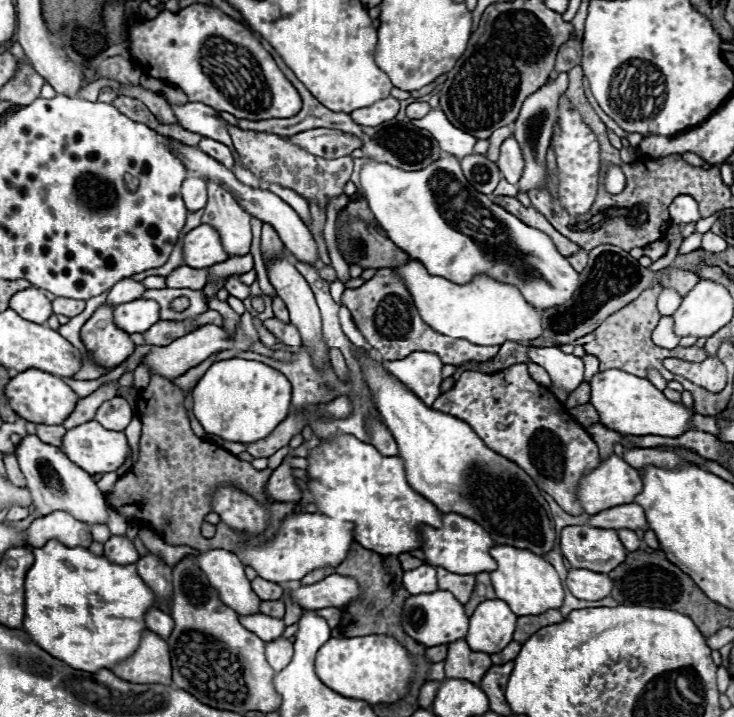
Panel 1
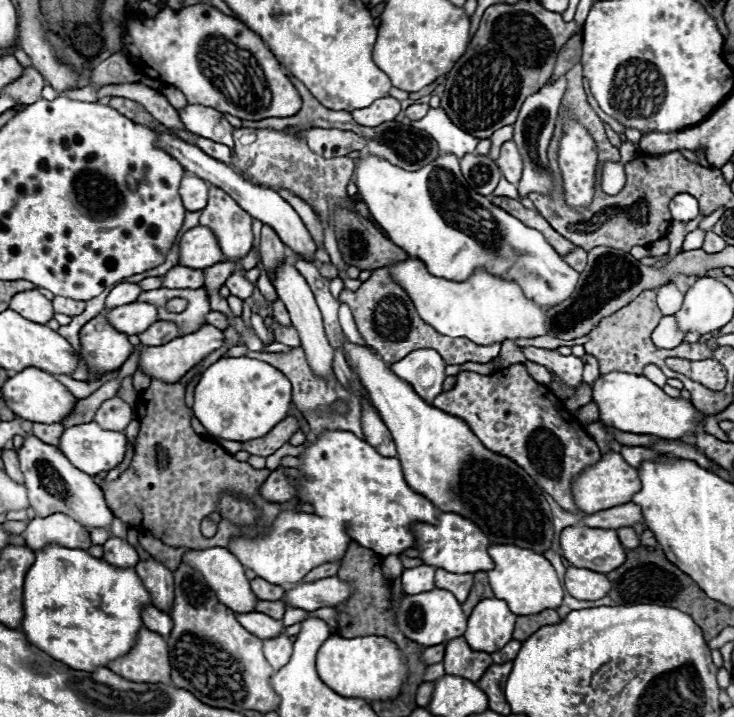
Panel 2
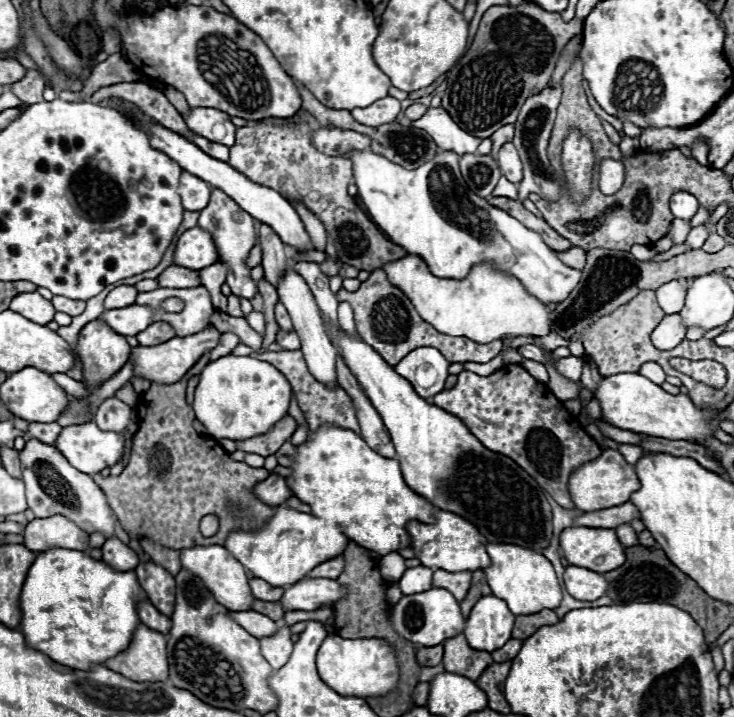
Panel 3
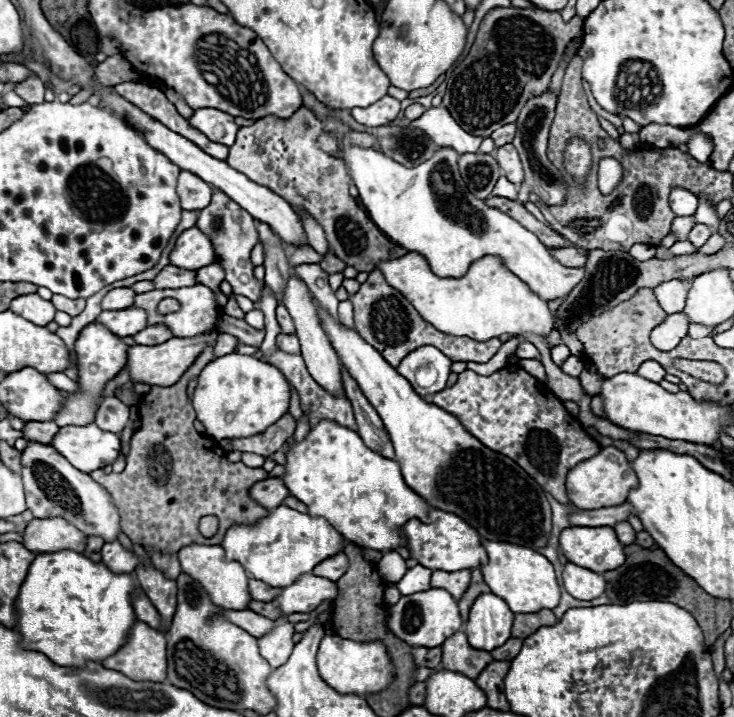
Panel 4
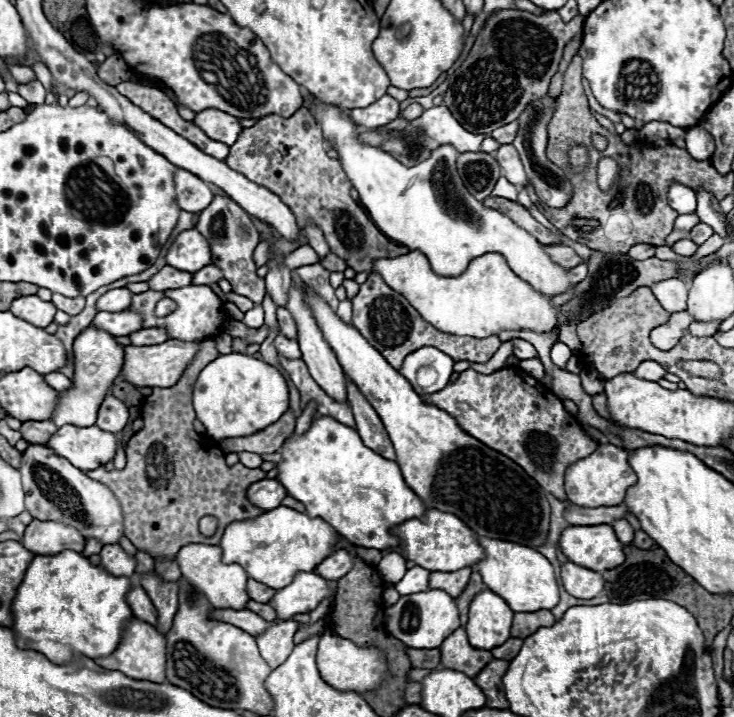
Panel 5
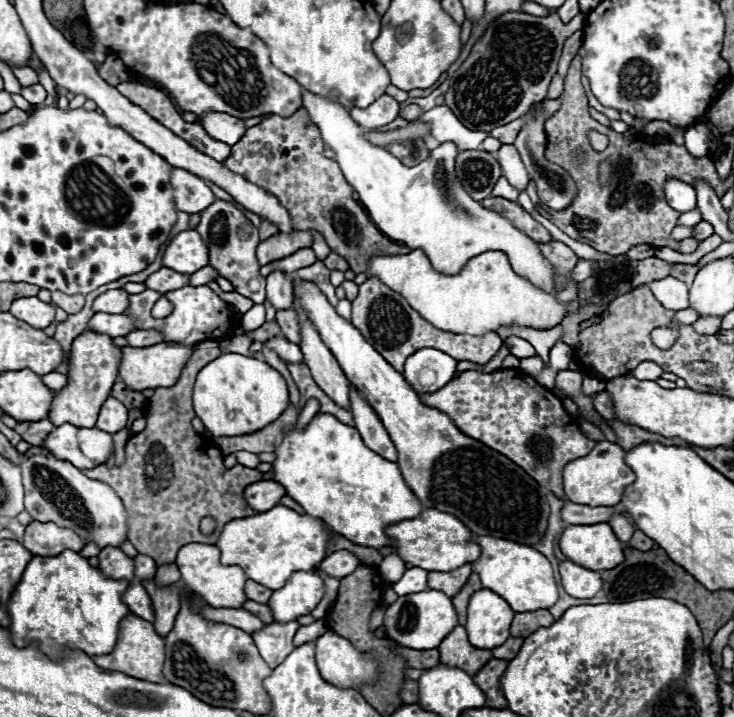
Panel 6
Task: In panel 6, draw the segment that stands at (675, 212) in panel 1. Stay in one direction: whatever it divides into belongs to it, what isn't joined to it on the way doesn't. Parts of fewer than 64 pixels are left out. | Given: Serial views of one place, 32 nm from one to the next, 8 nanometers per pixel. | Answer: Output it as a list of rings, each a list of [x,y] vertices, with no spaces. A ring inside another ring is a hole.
[[[676,178],[666,182],[666,200],[678,212],[690,212],[696,208],[696,190],[690,184],[684,184]]]

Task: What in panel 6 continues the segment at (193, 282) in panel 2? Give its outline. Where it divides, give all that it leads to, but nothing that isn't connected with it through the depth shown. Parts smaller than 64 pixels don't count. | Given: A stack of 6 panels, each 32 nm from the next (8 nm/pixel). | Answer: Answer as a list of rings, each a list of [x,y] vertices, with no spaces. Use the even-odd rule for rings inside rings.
[[[160,268],[158,272],[154,272],[152,276],[148,276],[148,280],[144,282],[150,290],[158,290],[158,292],[168,292],[168,290],[176,290],[182,286],[188,286],[188,274],[180,274],[172,268]]]

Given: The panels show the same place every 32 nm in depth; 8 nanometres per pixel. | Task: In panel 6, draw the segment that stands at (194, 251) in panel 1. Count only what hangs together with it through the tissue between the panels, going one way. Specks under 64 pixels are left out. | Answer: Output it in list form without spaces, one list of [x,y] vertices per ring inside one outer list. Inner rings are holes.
[[[196,230],[180,232],[172,238],[164,254],[164,266],[182,274],[194,274],[208,266],[208,246]]]

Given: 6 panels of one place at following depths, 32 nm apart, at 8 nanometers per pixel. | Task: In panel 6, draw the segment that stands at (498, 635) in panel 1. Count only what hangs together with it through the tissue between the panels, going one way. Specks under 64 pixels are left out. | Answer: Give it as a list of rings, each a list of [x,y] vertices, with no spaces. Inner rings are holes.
[[[478,590],[468,604],[466,632],[468,640],[476,648],[492,650],[510,638],[510,622],[514,610],[508,602],[492,590]]]

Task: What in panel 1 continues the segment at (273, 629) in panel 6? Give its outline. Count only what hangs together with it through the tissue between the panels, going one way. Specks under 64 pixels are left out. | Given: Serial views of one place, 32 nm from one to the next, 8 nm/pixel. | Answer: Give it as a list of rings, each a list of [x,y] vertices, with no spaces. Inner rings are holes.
[[[278,638],[272,642],[266,642],[266,658],[276,672],[284,670],[290,664],[292,656],[294,656],[294,648],[292,648],[290,640]]]

